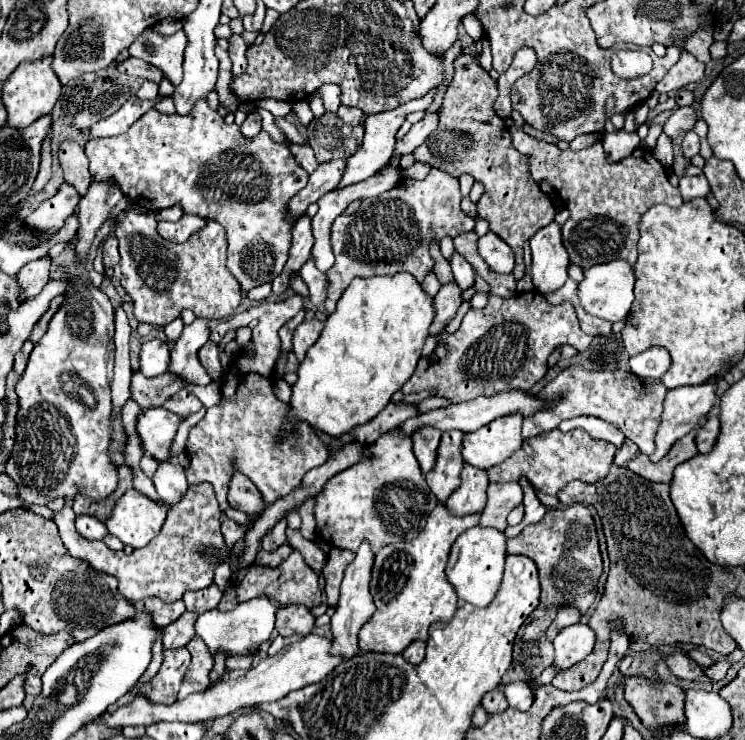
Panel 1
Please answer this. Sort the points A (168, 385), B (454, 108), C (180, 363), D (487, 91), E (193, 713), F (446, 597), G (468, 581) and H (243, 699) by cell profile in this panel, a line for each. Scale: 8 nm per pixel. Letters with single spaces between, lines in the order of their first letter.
A
B D
C
E H
F
G

